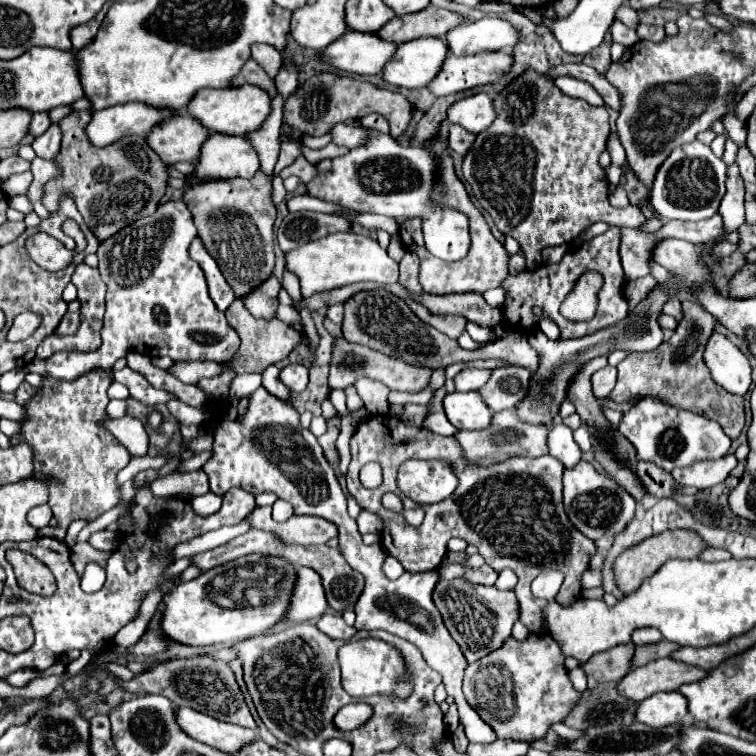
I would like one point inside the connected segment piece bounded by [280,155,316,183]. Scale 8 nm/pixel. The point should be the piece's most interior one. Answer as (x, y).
(301, 168)

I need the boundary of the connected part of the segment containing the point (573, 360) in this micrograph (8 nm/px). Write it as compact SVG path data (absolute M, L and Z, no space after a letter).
M656 285L646 299L642 299L626 317L624 321L616 321L612 329L600 329L588 337L572 339L572 341L552 341L548 339L542 331L532 331L528 335L528 343L532 349L536 349L540 357L540 369L532 373L532 385L528 389L528 397L516 405L516 417L520 421L530 423L530 425L552 425L560 413L560 403L566 401L568 397L568 385L572 385L572 377L580 371L580 365L592 361L594 357L608 355L618 349L628 349L628 351L652 351L662 343L662 329L658 325L658 317L662 315L662 307L668 303L670 295L664 291L662 285Z

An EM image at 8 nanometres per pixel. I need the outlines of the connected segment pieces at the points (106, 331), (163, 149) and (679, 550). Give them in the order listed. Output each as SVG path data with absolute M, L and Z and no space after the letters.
M166 201L160 203L156 213L144 217L128 227L124 227L114 237L100 243L96 255L100 259L100 275L108 285L106 293L106 315L102 327L102 347L94 353L56 353L46 361L34 359L28 365L28 371L38 375L50 375L54 379L74 379L94 367L110 369L120 357L128 351L138 351L148 357L164 357L168 355L174 361L192 361L192 359L206 359L206 361L228 361L234 357L236 349L240 347L238 333L228 325L224 313L216 309L210 301L206 279L202 269L188 257L188 247L196 239L196 227L192 223L192 213L188 211L186 203L180 201Z
M188 115L172 117L172 121L164 121L146 135L148 145L158 153L164 163L196 163L200 155L200 145L210 135L196 119Z
M672 529L672 531L664 531L658 535L652 535L644 541L640 541L638 545L626 549L624 553L620 553L614 561L614 579L616 585L622 593L632 593L640 587L642 579L646 579L648 575L656 573L660 569L660 565L668 559L696 559L698 553L706 547L706 543L702 541L702 537L694 531L686 531L686 529Z

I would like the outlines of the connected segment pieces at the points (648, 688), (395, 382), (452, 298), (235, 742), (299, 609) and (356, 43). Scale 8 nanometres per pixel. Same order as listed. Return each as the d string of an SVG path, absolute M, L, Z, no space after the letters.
M666 657L630 669L630 673L618 681L618 693L638 703L660 691L678 691L680 685L700 681L706 675L708 673L704 669L690 667Z
M336 337L332 343L332 359L330 359L330 375L328 375L330 389L344 389L344 387L354 385L358 379L368 377L368 379L374 379L374 381L388 385L394 391L422 391L428 385L430 375L432 375L432 369L424 369L424 367L408 365L404 361L396 361L396 359L382 355L374 349L368 349L364 345L350 343L344 337Z
M422 293L416 297L430 313L440 315L462 315L482 327L496 327L502 323L502 311L486 305L480 293L450 293L450 295L430 295Z
M176 707L174 713L176 713L176 723L180 725L180 729L184 729L184 733L188 733L188 737L206 743L210 747L222 749L226 753L238 751L242 745L250 743L256 737L252 729L216 721L188 707Z
M296 567L296 585L292 589L292 597L284 621L302 623L306 619L316 619L322 613L326 613L326 609L328 603L318 573L308 567Z
M348 31L328 45L328 49L318 51L320 61L330 67L354 75L376 75L394 57L396 45L382 41L374 33Z

